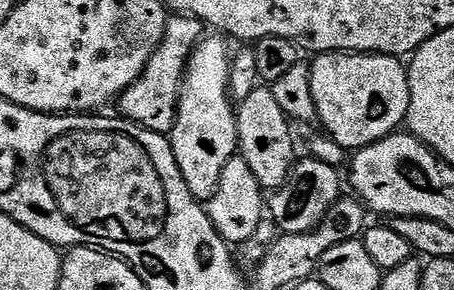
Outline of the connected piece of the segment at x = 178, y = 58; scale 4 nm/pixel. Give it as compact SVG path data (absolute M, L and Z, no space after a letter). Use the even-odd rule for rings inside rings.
M169 16L162 43L158 51L154 51L146 71L142 71L140 78L118 98L119 116L155 133L171 134L176 122L176 108L180 103L180 91L184 88L184 72L188 70L188 61L205 33L204 22L196 17Z

